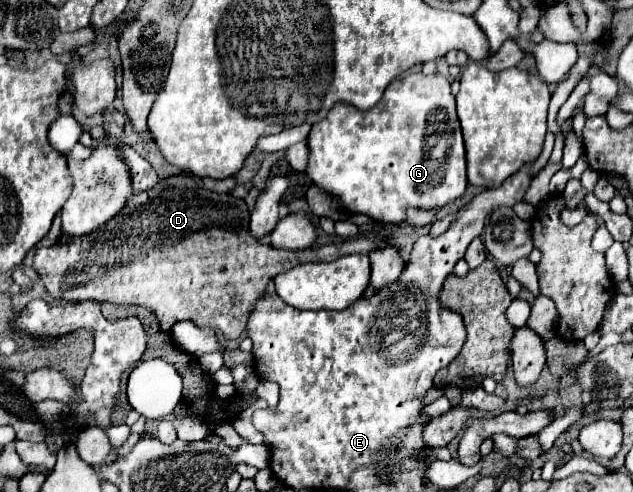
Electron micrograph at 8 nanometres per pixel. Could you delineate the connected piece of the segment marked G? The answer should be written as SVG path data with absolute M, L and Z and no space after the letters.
M410 73L404 79L394 79L378 105L366 111L348 103L336 103L322 121L312 125L306 143L310 149L306 175L314 185L336 197L346 211L368 215L378 223L404 223L408 207L424 211L440 209L460 199L468 187L466 153L456 103L450 93L450 81L442 75Z

